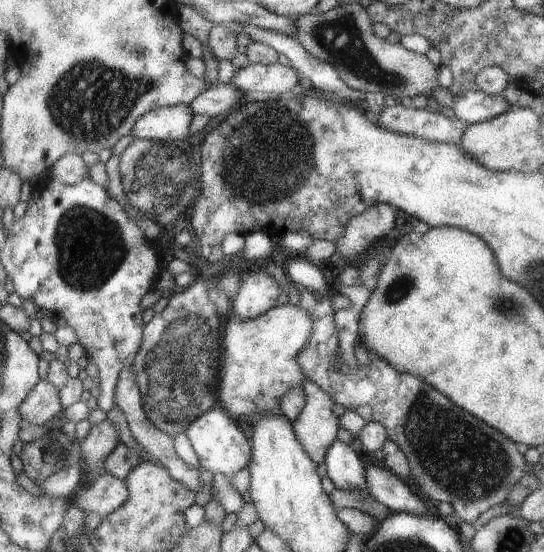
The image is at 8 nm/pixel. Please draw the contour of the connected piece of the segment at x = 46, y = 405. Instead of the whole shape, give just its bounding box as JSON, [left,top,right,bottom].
[20,380,63,426]

